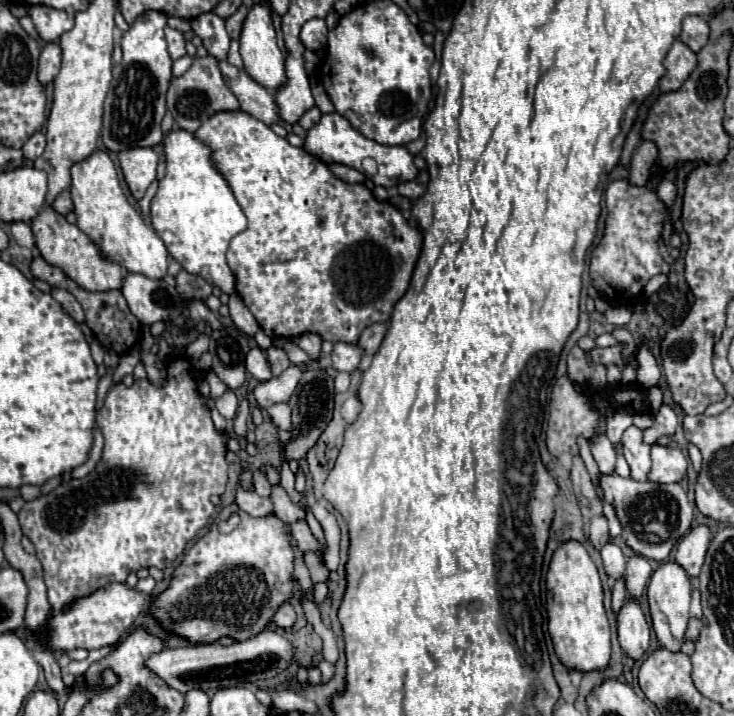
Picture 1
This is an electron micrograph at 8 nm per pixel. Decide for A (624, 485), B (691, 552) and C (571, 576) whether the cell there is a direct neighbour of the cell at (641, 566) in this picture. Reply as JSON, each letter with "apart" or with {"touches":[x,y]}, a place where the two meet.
{"A":{"touches":[640,554]},"B":"apart","C":"apart"}

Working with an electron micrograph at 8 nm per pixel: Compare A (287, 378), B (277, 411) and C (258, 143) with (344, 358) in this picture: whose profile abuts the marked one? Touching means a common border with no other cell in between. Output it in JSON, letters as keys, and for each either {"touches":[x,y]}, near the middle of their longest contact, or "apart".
{"A":"apart","B":"apart","C":{"touches":[345,342]}}

